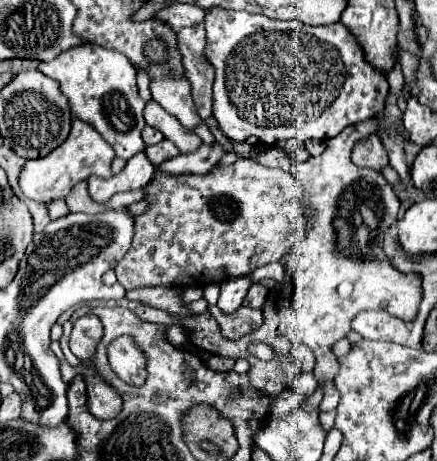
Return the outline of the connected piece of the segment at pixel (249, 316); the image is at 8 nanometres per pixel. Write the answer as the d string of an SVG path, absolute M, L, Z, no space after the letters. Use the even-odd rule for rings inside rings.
M210 306L209 312L213 313L215 321L221 327L221 333L225 337L237 339L243 335L249 335L251 331L259 329L263 323L263 311L261 309L251 309L251 307L239 307L235 313L223 313L217 306Z

